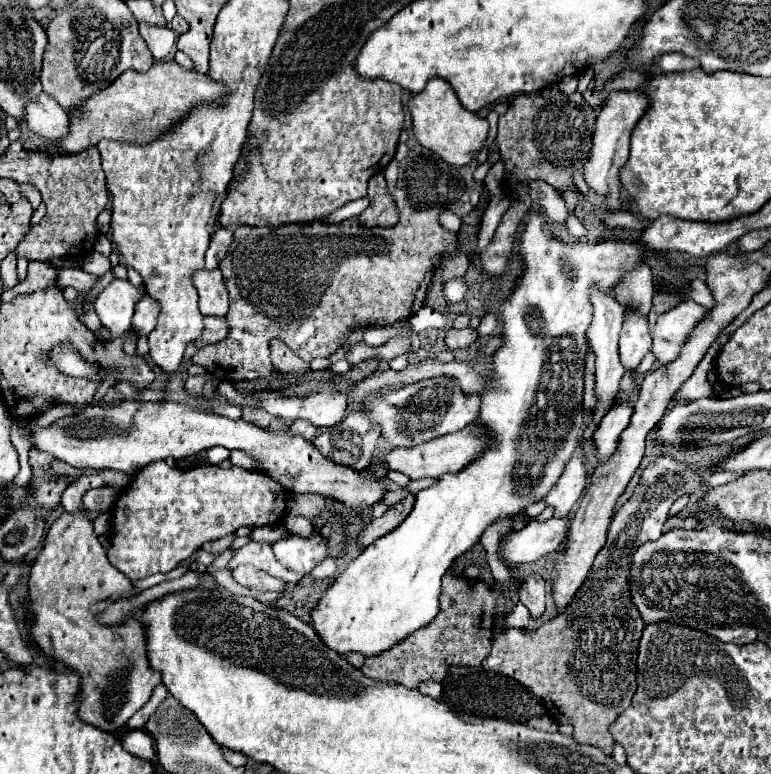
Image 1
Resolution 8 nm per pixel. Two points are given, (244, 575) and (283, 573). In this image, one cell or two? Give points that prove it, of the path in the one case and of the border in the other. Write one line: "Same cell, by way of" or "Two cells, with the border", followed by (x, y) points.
Two cells, with the border (232, 571), (242, 565), (251, 565), (259, 570), (268, 572), (275, 578), (284, 580), (286, 583)

